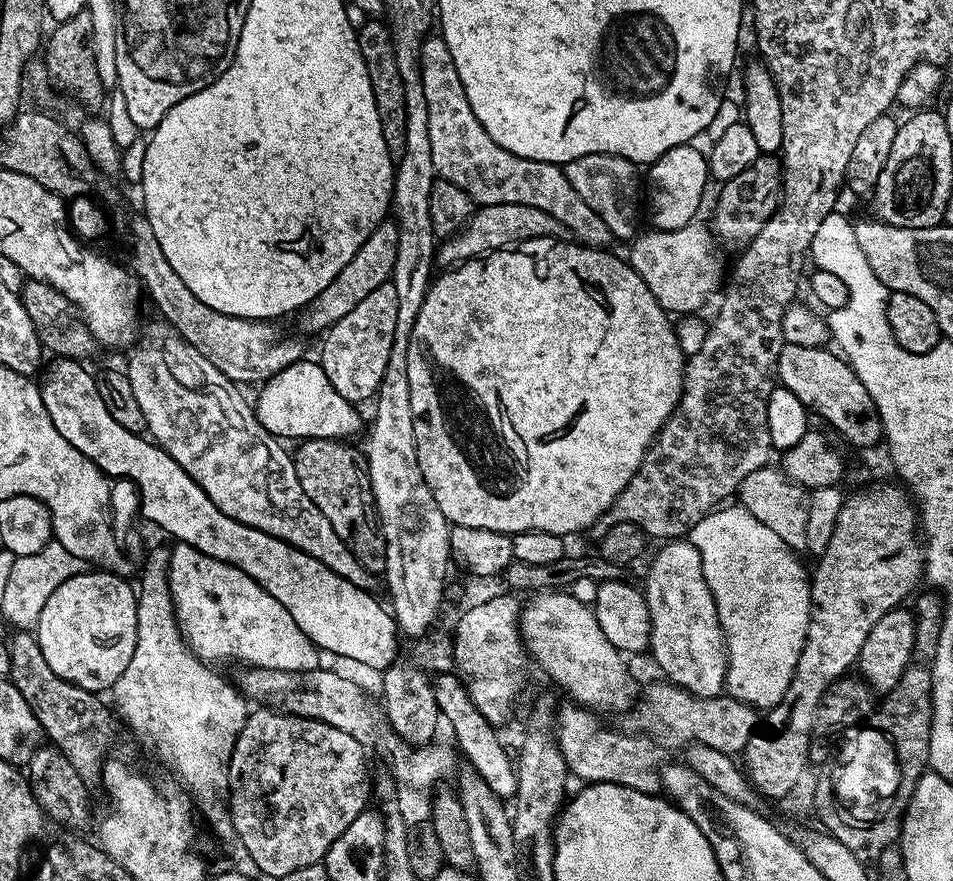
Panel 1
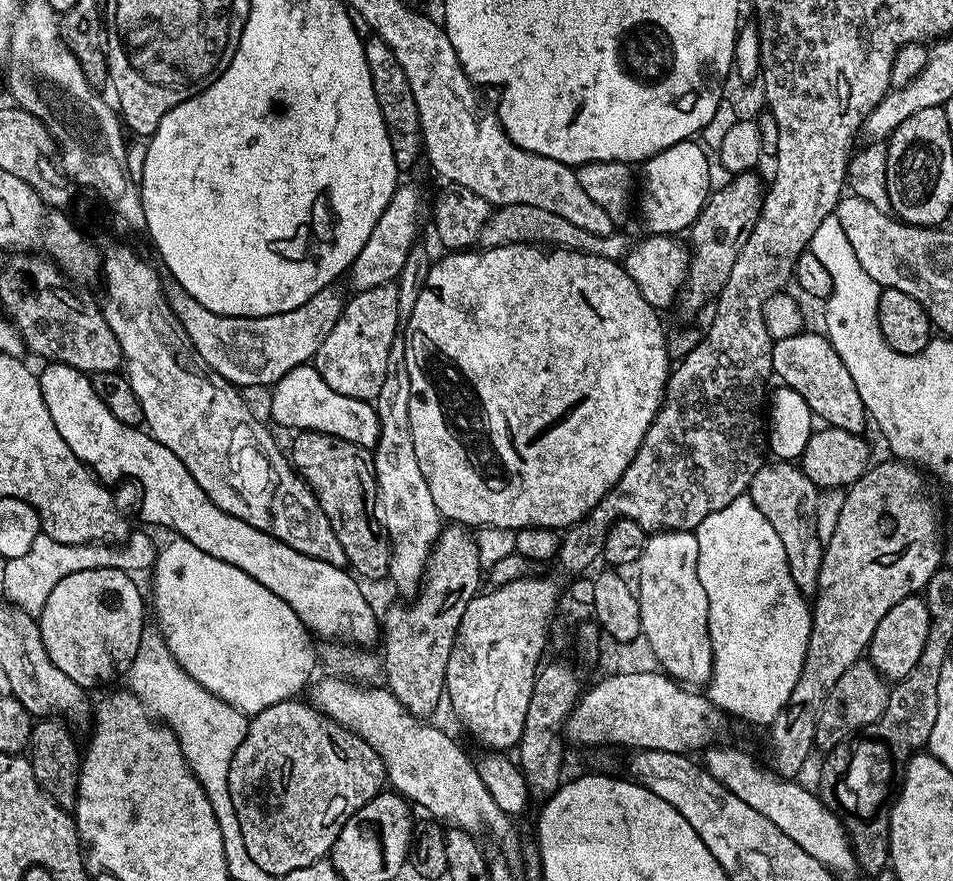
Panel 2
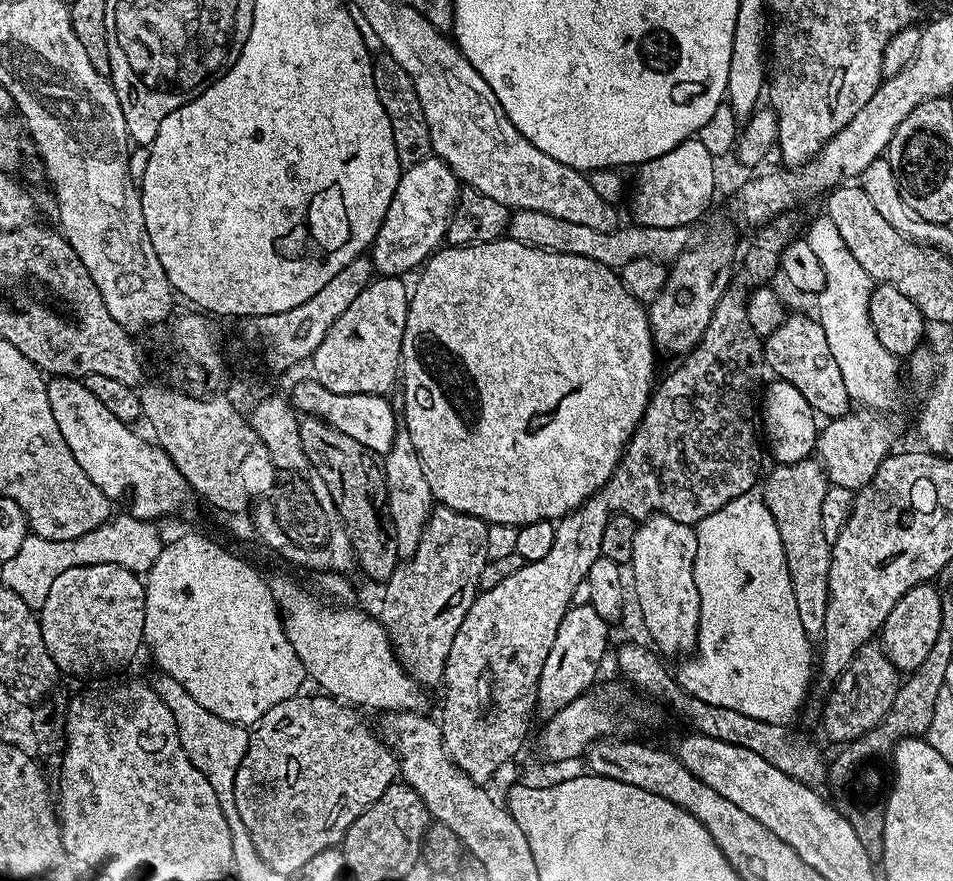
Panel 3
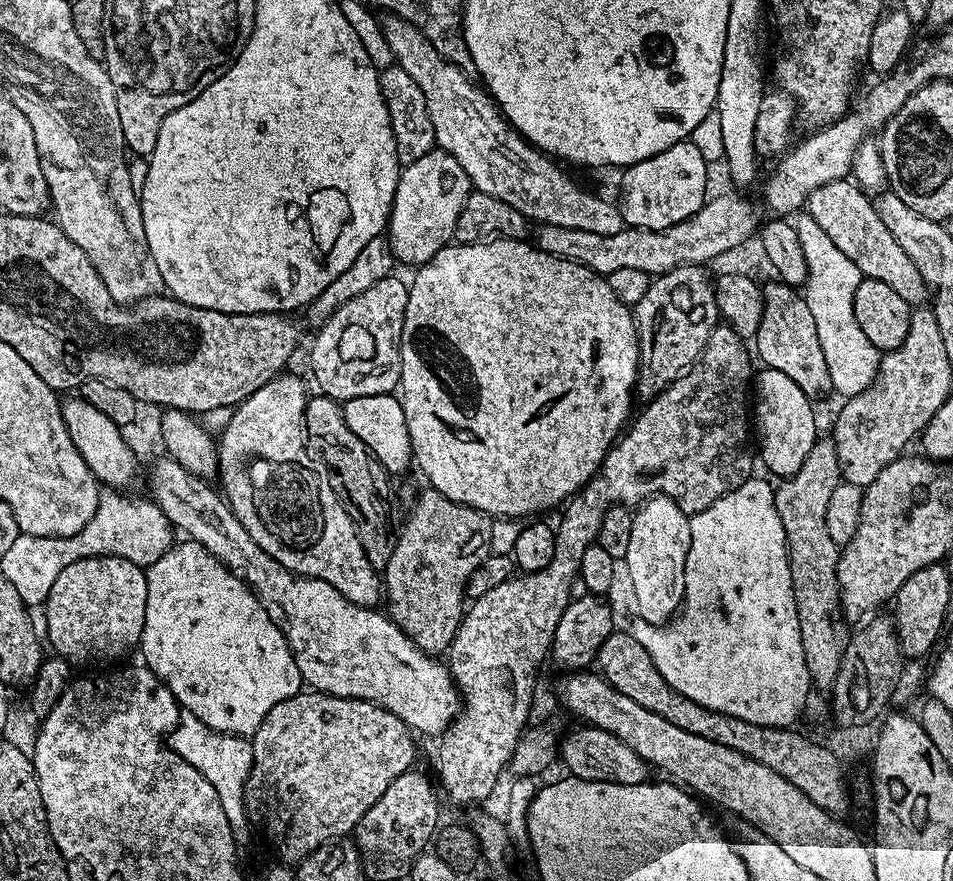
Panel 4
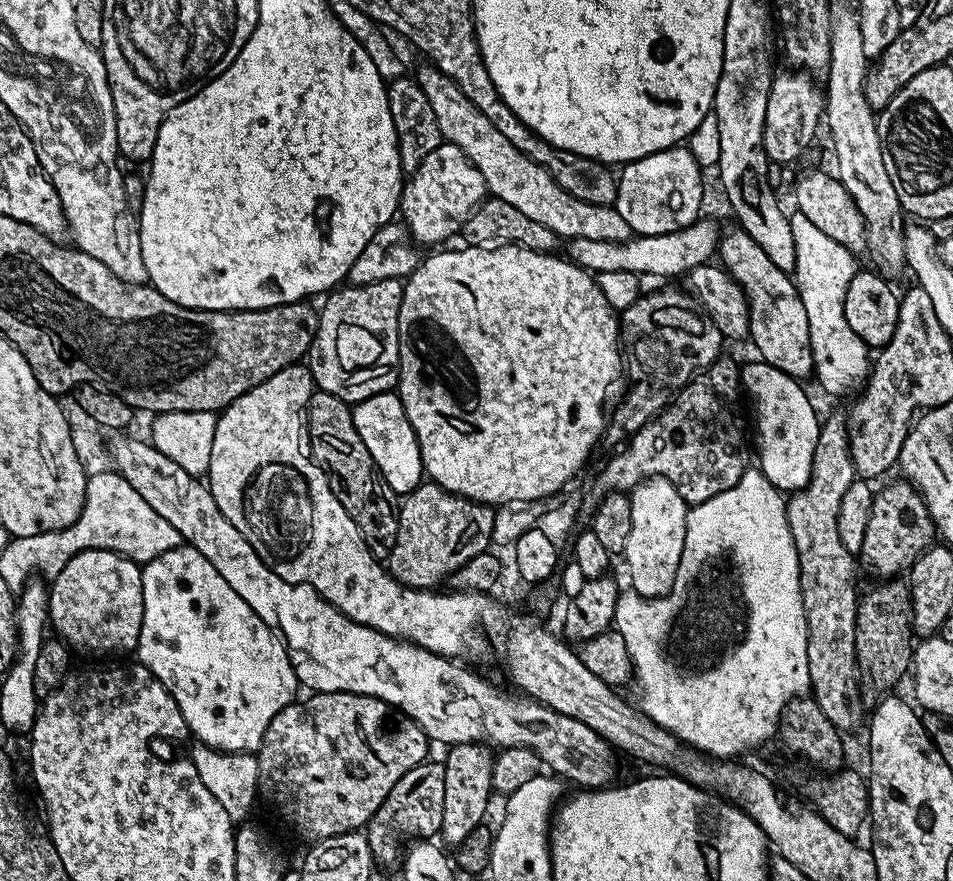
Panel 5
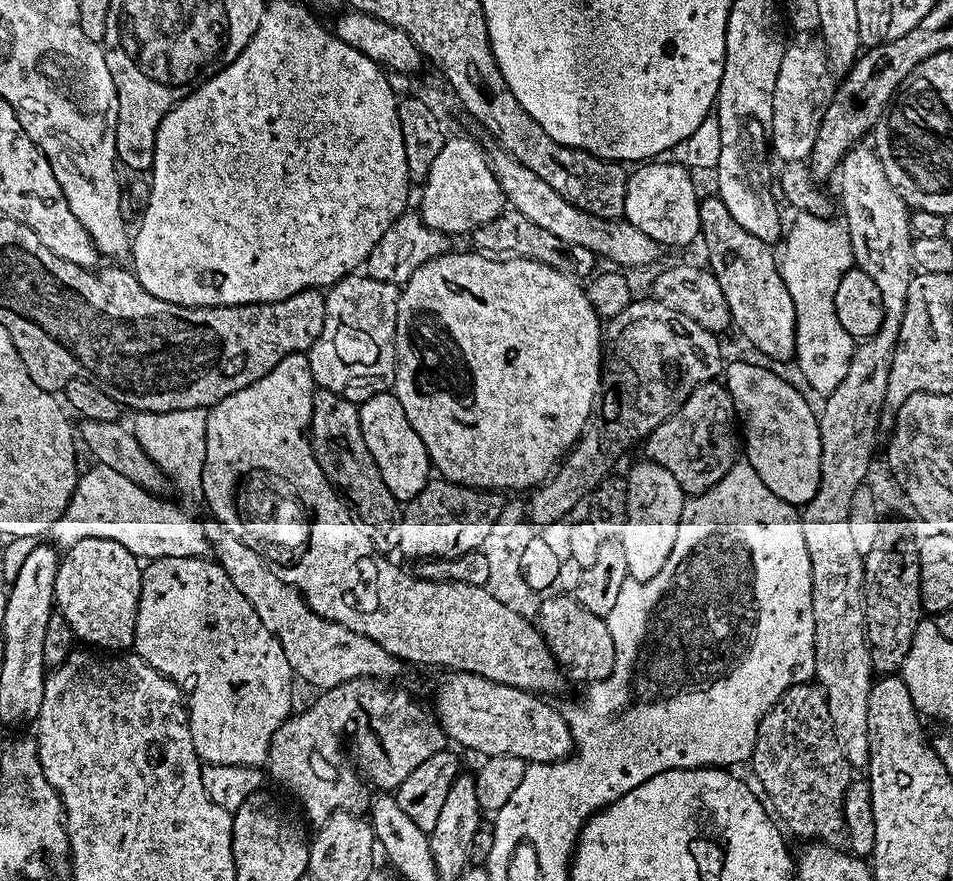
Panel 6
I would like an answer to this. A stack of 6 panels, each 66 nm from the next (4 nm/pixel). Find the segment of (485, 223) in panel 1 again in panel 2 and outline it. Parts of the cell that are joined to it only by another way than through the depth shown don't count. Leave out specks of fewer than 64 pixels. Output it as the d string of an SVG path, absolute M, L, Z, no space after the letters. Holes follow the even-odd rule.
M521 204L499 205L486 222L478 244L481 249L501 248L507 244L555 246L560 250L585 252L591 256L601 256L617 262L623 261L630 247L630 241L620 233L620 230L614 230L609 236L589 234L587 230L573 226L567 218L562 218L559 214L550 214L550 210L541 210L538 206L522 206Z

